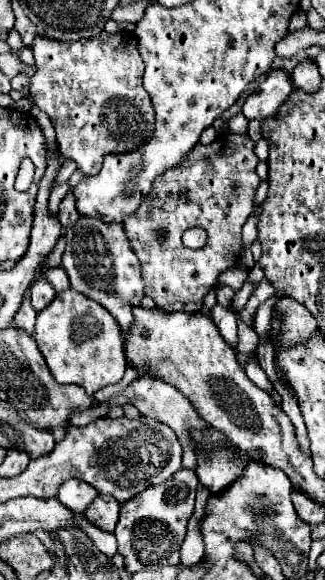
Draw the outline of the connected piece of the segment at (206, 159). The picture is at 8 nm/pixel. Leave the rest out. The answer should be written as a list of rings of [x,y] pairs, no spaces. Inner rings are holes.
[[[226,133],[210,145],[198,143],[186,157],[186,161],[160,175],[152,183],[152,191],[142,199],[138,211],[124,219],[124,233],[142,263],[142,277],[146,283],[146,295],[152,297],[158,309],[166,313],[184,311],[196,313],[202,309],[204,295],[216,285],[218,275],[240,263],[242,251],[242,225],[254,209],[254,191],[260,185],[256,175],[258,157],[254,153],[254,141],[248,135]],[[190,227],[202,227],[208,233],[206,245],[200,249],[186,249],[182,245],[182,233]],[[166,229],[166,239],[158,241],[158,231]]]

